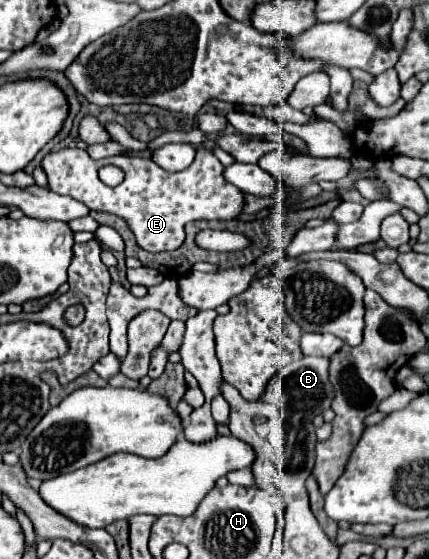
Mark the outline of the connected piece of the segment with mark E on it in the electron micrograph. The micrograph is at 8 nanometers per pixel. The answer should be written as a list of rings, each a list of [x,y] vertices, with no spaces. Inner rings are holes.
[[[71,147],[49,153],[43,159],[43,167],[49,177],[51,191],[73,197],[89,205],[89,209],[93,211],[107,211],[123,217],[133,229],[137,245],[151,253],[173,251],[181,247],[185,239],[183,231],[185,223],[197,219],[235,219],[243,207],[241,191],[221,177],[223,165],[219,163],[219,159],[213,155],[211,149],[197,151],[193,165],[181,173],[169,173],[151,159],[141,157],[119,155],[93,161],[87,155],[87,151]],[[103,165],[115,165],[123,169],[125,173],[123,183],[117,187],[107,187],[99,183],[97,171]]]

